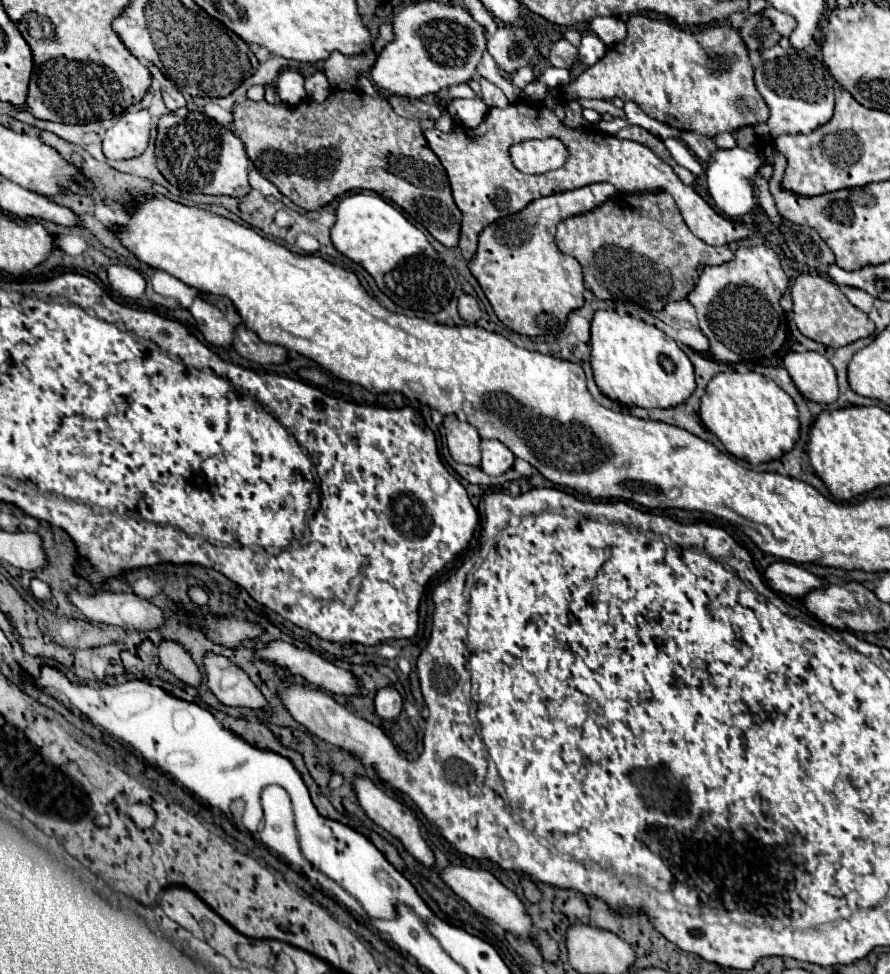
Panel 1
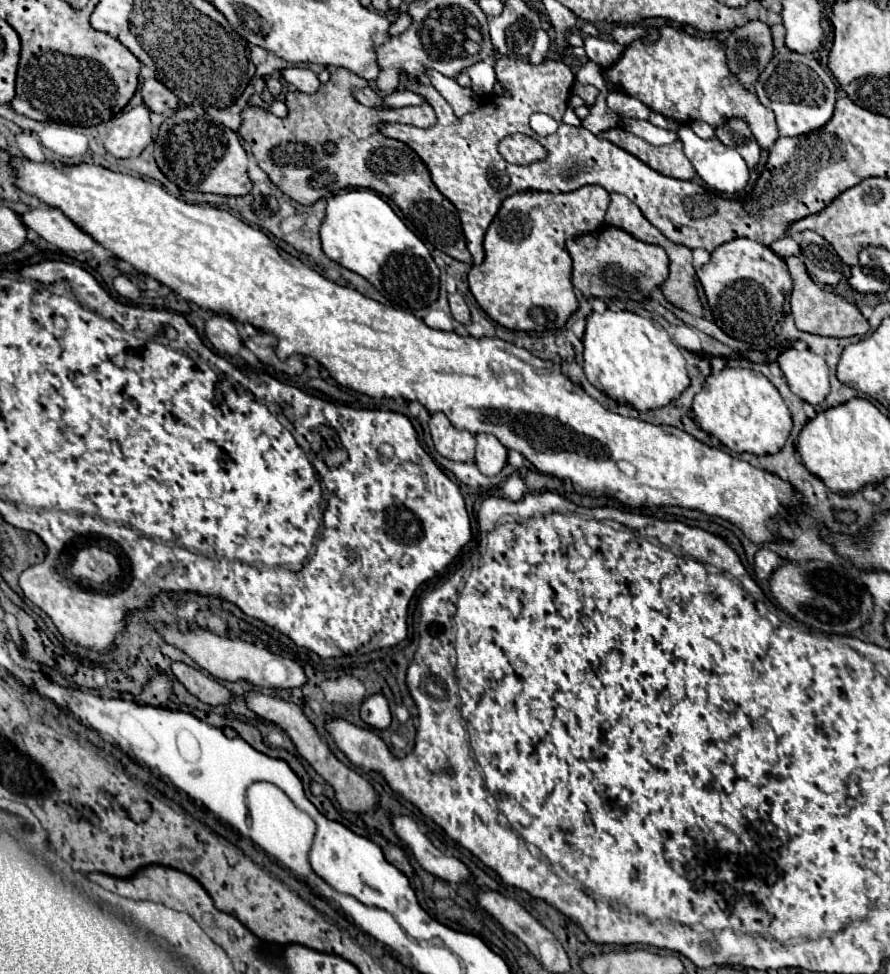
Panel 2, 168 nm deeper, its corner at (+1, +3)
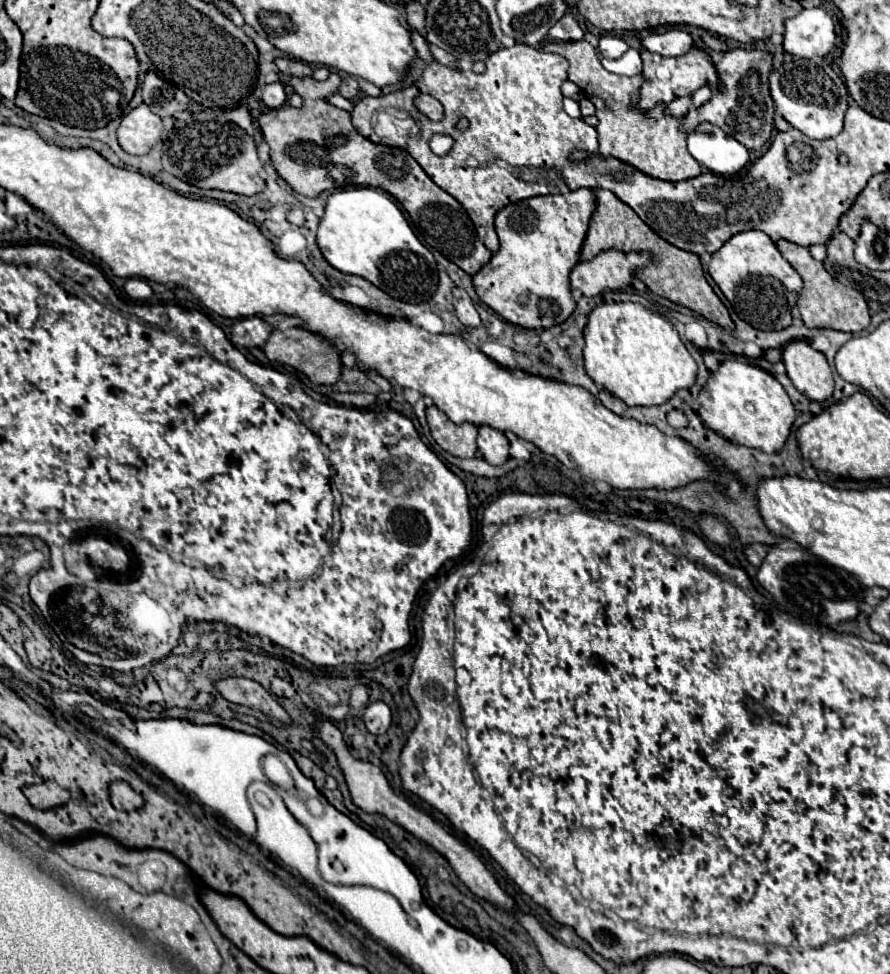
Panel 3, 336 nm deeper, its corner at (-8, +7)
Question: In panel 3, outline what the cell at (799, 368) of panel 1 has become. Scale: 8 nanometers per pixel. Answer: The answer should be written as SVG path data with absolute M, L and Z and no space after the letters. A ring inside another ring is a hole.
M791 341L789 345L785 345L785 349L783 349L783 363L787 367L787 375L793 381L793 385L805 397L809 397L811 401L825 401L825 399L829 399L833 395L835 381L833 381L831 367L829 367L825 355L815 351L807 341Z

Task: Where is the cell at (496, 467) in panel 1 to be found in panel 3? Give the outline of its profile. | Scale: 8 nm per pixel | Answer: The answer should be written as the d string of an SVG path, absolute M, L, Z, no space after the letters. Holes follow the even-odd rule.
M487 425L479 427L477 445L483 459L489 461L491 465L503 465L509 459L509 441L501 431L493 427L487 427Z

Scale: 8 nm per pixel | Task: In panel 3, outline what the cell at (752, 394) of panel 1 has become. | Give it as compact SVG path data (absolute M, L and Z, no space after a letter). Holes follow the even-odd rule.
M723 361L697 397L697 415L715 433L729 437L745 447L755 447L765 453L779 453L791 433L795 407L783 385L765 369L741 361Z

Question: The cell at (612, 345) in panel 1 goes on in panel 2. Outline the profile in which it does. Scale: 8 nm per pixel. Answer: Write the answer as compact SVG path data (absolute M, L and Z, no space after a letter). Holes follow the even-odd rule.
M604 311L604 313L592 313L586 319L586 331L582 337L584 343L584 375L586 379L600 389L604 395L612 397L618 403L630 405L638 411L652 411L658 407L668 405L672 399L680 397L682 391L690 385L688 373L686 373L686 361L678 347L670 341L670 335L666 329L656 327L654 321L640 317L632 311Z

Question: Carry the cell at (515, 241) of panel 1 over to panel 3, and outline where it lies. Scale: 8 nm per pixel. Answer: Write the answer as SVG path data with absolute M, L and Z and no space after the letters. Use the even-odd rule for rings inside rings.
M577 189L565 195L537 195L503 207L495 217L495 229L499 235L499 251L491 261L473 277L479 299L495 313L513 325L525 329L547 329L567 321L577 303L571 295L569 273L579 263L581 249L589 231L589 221L597 209L597 197L593 189Z

